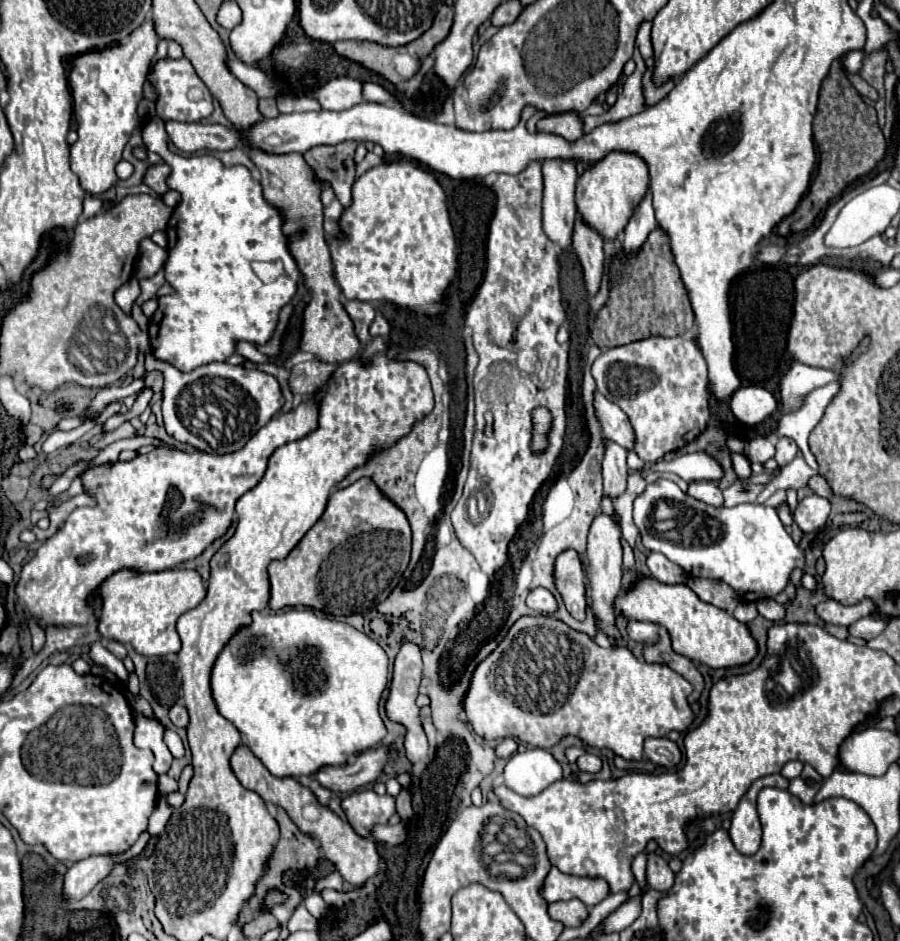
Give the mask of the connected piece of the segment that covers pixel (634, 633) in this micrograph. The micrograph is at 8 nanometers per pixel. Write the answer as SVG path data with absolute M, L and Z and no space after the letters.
M631 620L631 622L627 624L627 634L629 634L629 638L635 640L635 642L643 642L643 644L657 642L657 624Z

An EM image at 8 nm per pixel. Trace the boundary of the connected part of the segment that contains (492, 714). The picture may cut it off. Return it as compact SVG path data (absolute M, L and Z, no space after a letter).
M521 616L497 648L475 666L463 710L473 732L489 742L519 738L531 746L551 748L565 736L575 736L589 748L609 748L625 760L641 760L645 738L665 738L671 730L683 732L691 726L693 712L685 700L691 690L693 686L683 676L665 664L639 662L625 646L603 648L551 616Z

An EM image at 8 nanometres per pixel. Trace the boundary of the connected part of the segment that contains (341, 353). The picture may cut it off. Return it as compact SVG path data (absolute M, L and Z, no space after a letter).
M247 146L245 148L249 158L253 160L253 164L259 168L261 172L261 186L263 186L263 196L265 200L279 210L281 218L283 218L283 234L287 238L289 244L289 252L295 258L301 274L303 274L303 284L311 294L311 300L307 302L307 310L303 310L303 326L301 326L301 340L299 340L299 350L303 352L311 352L317 356L317 360L321 362L343 362L343 360L351 360L361 352L361 344L353 332L353 324L341 304L341 290L335 284L333 278L333 264L331 264L331 256L329 256L329 248L323 236L323 204L321 204L321 186L317 176L311 172L311 168L307 168L305 160L301 154L291 152L291 154L271 154L271 152L263 152L259 148Z

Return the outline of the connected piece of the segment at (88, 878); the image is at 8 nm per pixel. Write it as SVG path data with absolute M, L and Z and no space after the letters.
M143 832L139 836L139 840L121 854L99 854L99 856L89 856L89 858L75 862L75 866L71 866L65 874L63 896L67 900L79 900L79 898L87 896L95 884L99 884L103 878L107 878L111 874L115 864L121 864L121 862L127 862L127 860L139 856L141 850L145 848L147 840L149 840L149 832Z

